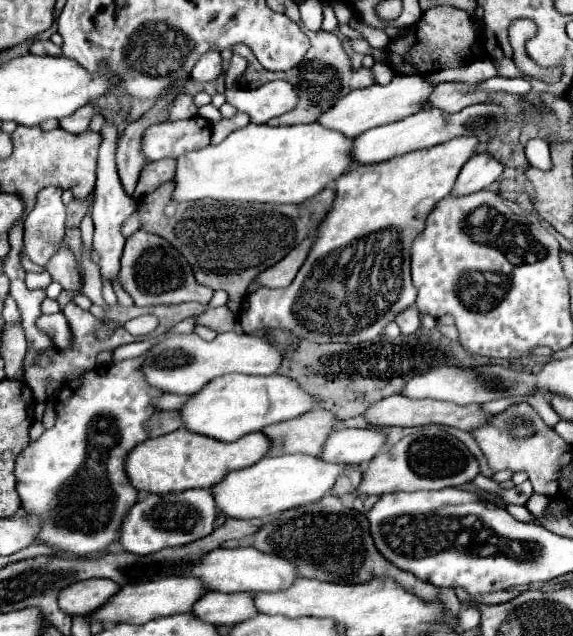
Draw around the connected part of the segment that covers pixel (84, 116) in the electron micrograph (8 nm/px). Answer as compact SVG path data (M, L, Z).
M89 104L89 106L83 106L81 110L77 110L77 114L59 120L59 124L61 124L61 128L67 130L67 132L81 134L81 132L89 130L89 122L91 122L91 118L93 118L95 114L99 114L99 108L95 108L95 106Z

